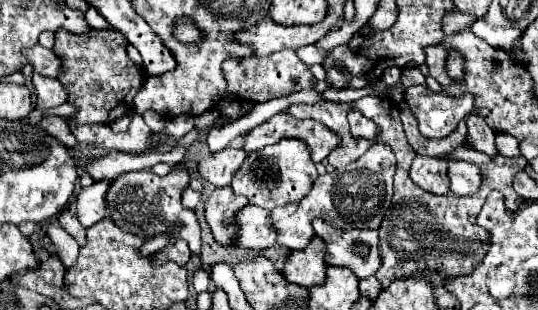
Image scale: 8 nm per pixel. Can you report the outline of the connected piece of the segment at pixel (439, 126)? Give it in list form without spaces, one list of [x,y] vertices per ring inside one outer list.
[[[413,85],[405,91],[405,103],[417,119],[419,133],[443,139],[455,131],[457,123],[473,111],[473,95],[460,97],[437,95],[425,85]]]

